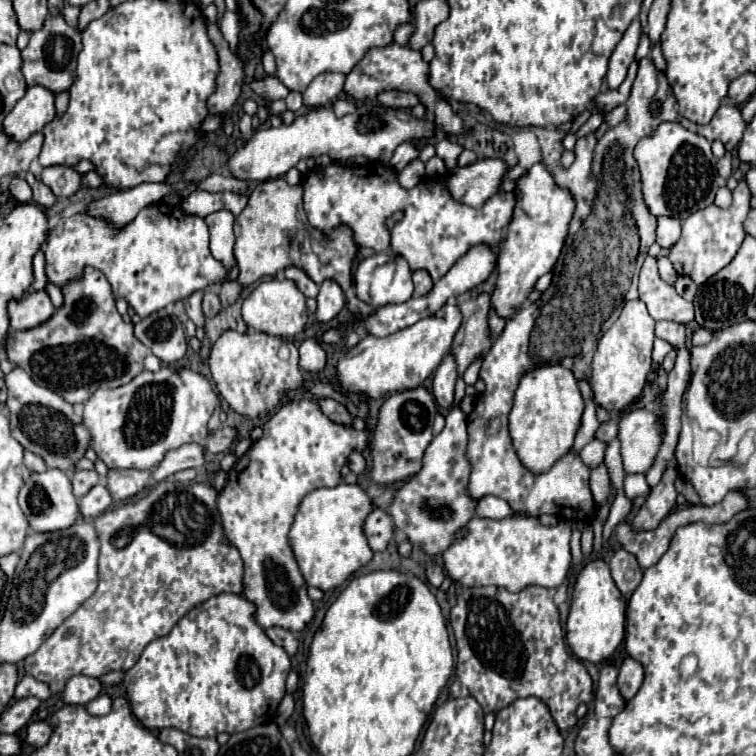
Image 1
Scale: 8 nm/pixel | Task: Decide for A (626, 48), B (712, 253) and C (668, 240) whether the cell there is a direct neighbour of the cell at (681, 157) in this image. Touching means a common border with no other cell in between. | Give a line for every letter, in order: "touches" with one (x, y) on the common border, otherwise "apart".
A: apart
B: touches (697, 210)
C: touches (670, 217)

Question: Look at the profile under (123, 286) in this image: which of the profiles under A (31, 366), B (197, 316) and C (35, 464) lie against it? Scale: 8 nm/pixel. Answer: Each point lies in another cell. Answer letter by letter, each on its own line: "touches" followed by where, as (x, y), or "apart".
A: touches (101, 272)
B: touches (191, 294)
C: apart

